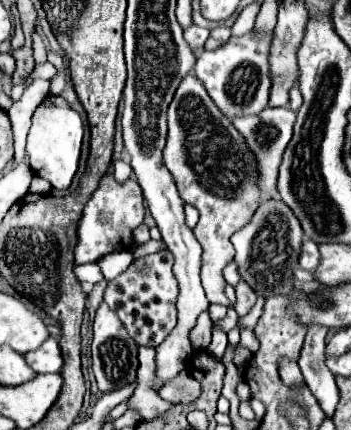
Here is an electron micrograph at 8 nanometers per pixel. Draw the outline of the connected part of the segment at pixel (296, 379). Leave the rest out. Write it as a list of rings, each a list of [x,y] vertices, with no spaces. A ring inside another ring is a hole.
[[[280,359],[280,377],[286,385],[300,385],[304,379],[302,379],[302,373],[300,373],[300,367],[294,359]]]

